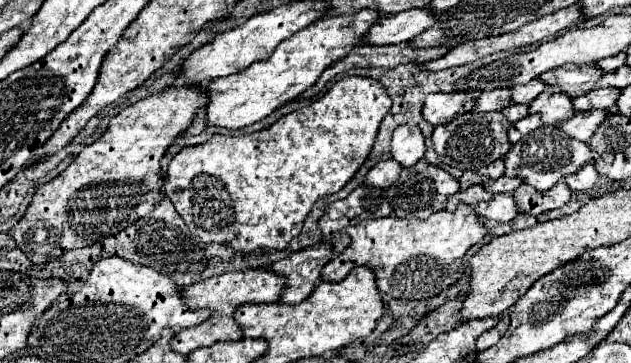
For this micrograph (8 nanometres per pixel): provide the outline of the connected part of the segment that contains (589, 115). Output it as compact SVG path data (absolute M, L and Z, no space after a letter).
M586 111L586 113L576 113L572 119L558 123L558 129L562 129L568 137L578 139L578 141L590 141L596 127L604 121L608 111Z

